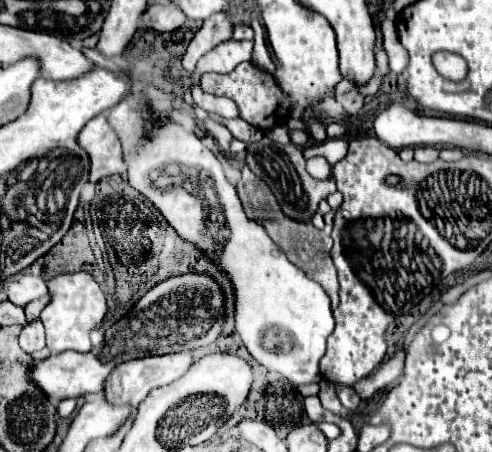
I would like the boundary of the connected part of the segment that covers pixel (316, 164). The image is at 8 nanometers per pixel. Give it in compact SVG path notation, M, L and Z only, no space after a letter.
M312 158L308 160L308 174L318 180L330 178L330 164L324 158Z

